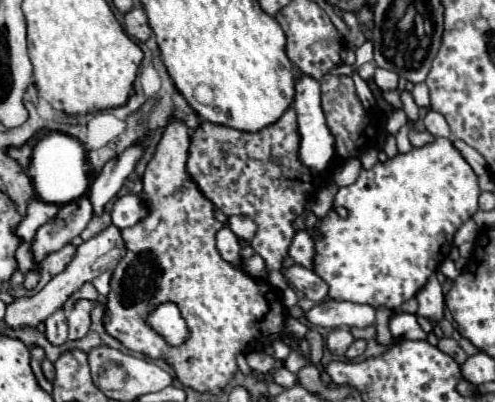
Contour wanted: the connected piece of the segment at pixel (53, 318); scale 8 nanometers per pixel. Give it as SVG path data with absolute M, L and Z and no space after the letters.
M57 310L45 320L45 336L53 346L67 342L67 314L63 310Z

